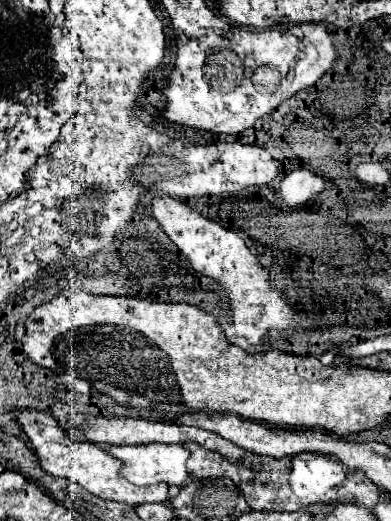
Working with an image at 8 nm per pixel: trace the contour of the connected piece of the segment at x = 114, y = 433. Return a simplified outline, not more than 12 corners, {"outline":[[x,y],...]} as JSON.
{"outline":[[71,414],[75,440],[95,444],[195,442],[239,462],[247,450],[215,432],[149,422]]}

